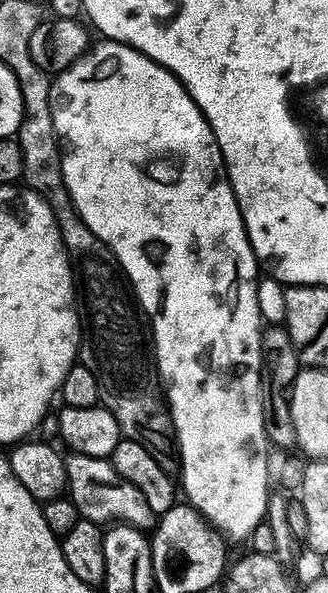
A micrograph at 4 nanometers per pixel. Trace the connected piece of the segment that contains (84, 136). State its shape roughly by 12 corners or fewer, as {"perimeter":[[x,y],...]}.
{"perimeter":[[100,40],[50,108],[152,321],[183,497],[265,521],[258,263],[166,67]]}

